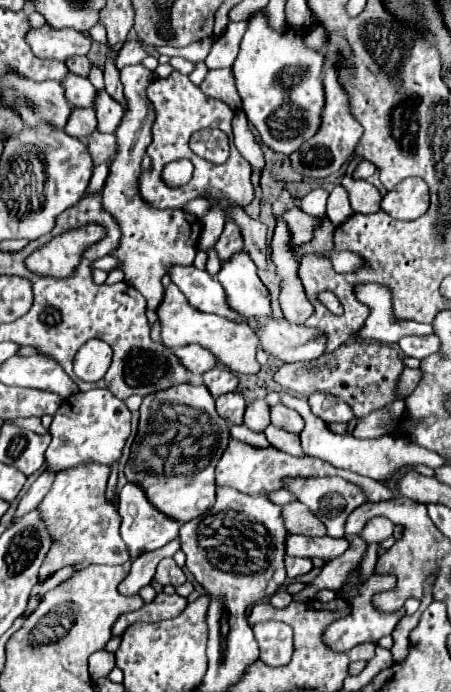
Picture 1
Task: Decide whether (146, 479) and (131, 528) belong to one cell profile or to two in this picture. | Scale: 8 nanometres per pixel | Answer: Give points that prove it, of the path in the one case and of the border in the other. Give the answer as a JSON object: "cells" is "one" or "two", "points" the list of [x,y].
{"cells":"two","points":[[129,481],[138,484],[142,488],[143,493],[146,493],[147,503],[150,503],[162,514],[172,518],[172,520],[176,520],[181,525]]}

